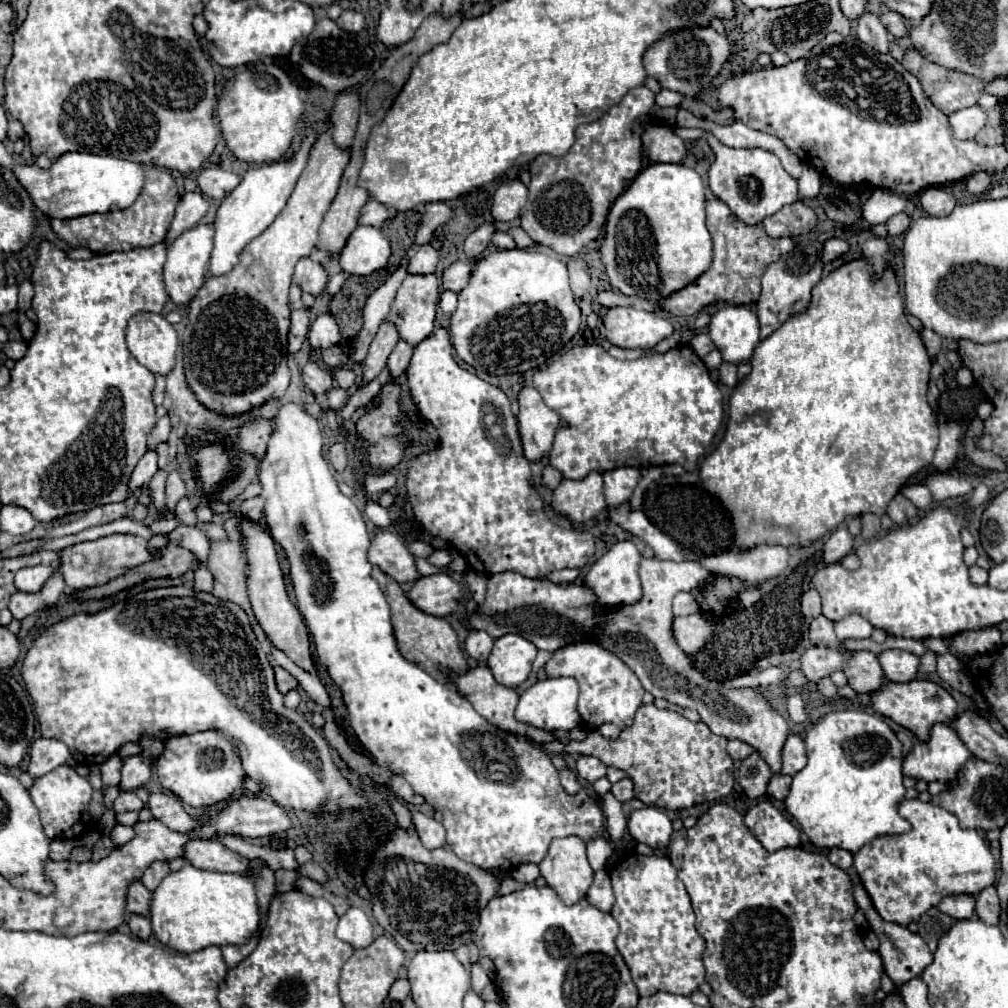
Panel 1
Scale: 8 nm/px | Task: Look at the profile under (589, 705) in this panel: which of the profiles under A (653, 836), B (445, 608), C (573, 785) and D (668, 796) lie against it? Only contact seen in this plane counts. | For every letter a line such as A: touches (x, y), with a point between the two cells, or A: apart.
A: apart
B: apart
C: apart
D: touches (633, 718)

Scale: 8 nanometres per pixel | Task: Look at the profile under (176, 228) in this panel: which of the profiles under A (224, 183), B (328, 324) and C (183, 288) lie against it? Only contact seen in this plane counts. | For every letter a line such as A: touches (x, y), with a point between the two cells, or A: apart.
A: touches (203, 193)
B: apart
C: touches (183, 232)

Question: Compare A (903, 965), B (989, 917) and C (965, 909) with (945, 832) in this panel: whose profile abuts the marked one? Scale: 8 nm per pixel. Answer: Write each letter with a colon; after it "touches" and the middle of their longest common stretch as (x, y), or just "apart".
A: touches (873, 904)
B: touches (984, 889)
C: touches (955, 895)

